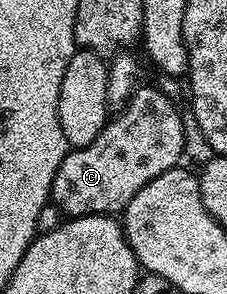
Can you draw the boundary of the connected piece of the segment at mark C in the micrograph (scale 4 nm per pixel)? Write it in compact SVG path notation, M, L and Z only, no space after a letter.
M140 85L134 97L120 109L93 140L93 144L68 149L51 185L50 201L67 218L94 214L122 215L123 209L161 172L180 165L187 130L175 102L155 86Z

